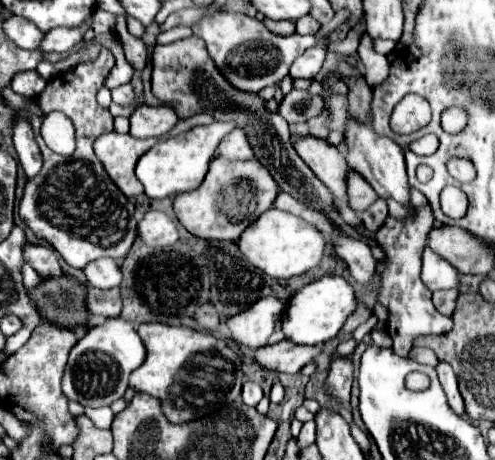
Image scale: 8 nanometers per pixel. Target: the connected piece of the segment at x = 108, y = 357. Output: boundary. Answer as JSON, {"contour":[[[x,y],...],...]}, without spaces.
{"contour":[[[108,318],[104,324],[90,328],[86,336],[80,338],[70,350],[62,380],[64,396],[90,408],[110,406],[114,400],[124,396],[128,388],[128,376],[132,370],[142,366],[144,360],[146,348],[136,332],[136,326],[124,318]]]}

